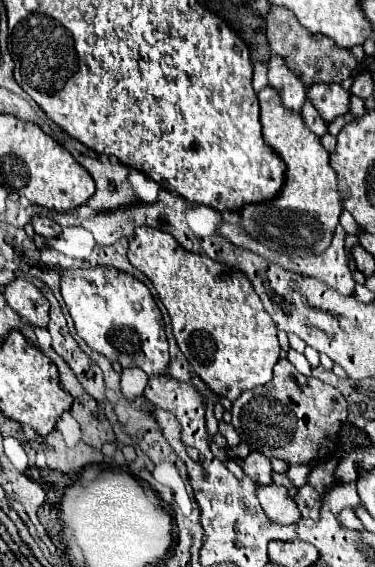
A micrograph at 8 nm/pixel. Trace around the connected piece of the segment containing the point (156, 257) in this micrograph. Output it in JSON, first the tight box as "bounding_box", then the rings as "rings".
{"bounding_box":[130,226,280,400],"rings":[[[140,226],[130,240],[130,264],[156,288],[172,322],[174,338],[192,370],[216,392],[236,400],[244,390],[272,380],[280,346],[276,326],[264,310],[250,278],[228,264],[182,248],[168,232]]]}

